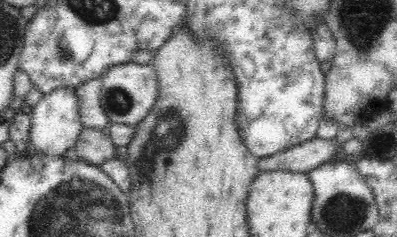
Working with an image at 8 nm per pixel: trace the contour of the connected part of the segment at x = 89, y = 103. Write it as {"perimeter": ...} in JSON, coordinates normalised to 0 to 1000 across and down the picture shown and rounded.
{"perimeter":[[[244,325],[222,338],[189,371],[189,401],[199,426],[196,485],[204,489],[204,519],[212,536],[239,540],[267,553],[280,519],[252,439],[259,329]]]}

